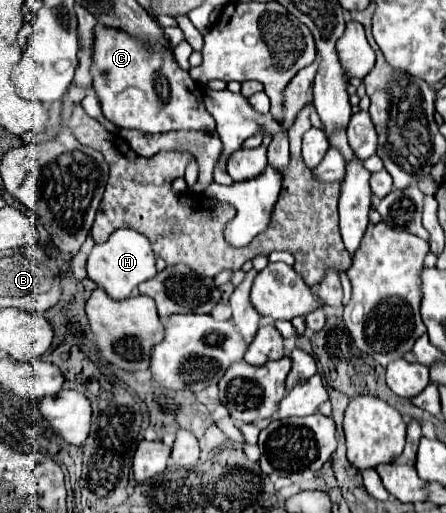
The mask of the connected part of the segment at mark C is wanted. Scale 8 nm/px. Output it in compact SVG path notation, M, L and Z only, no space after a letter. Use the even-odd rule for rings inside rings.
M96 25L94 29L94 45L92 45L92 67L90 67L94 89L102 105L102 113L108 121L112 121L120 129L140 129L144 133L164 133L176 129L202 129L214 131L216 121L206 111L202 103L202 85L196 83L190 73L182 71L172 55L172 49L156 47L150 51L142 39L114 27Z

